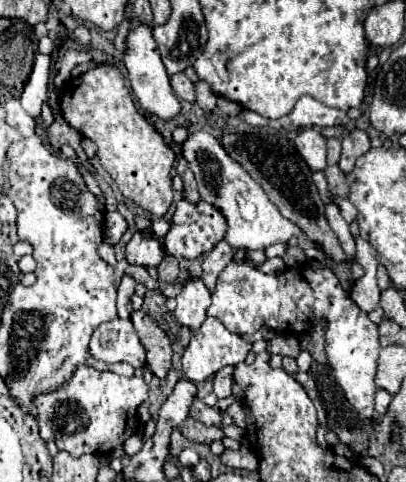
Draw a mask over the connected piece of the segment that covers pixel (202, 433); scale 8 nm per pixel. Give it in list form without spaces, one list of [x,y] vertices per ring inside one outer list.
[[[187,418],[179,426],[179,432],[183,434],[183,438],[187,438],[193,444],[211,444],[213,440],[221,440],[225,436],[219,426],[205,426],[195,418]]]

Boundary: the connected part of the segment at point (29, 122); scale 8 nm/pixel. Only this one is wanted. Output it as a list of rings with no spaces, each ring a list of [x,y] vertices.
[[[17,102],[7,104],[7,124],[13,126],[23,138],[35,134],[35,122],[33,122],[33,118]]]

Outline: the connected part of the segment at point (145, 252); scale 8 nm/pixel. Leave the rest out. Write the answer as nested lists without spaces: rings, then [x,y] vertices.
[[[135,232],[127,244],[127,260],[131,264],[157,268],[163,260],[161,242],[147,232]]]

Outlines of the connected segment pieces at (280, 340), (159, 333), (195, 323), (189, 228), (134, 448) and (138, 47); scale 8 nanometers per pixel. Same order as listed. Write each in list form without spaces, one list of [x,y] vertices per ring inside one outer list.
[[[277,334],[275,338],[271,338],[271,340],[267,342],[267,352],[269,352],[269,354],[281,354],[281,356],[297,358],[301,350],[299,350],[299,342],[297,342],[297,338]]]
[[[133,310],[131,322],[139,334],[139,340],[145,348],[145,352],[147,352],[147,368],[157,378],[163,380],[171,368],[171,358],[173,358],[171,340],[167,336],[167,332],[163,328],[159,328],[155,318],[145,314],[143,310]]]
[[[201,280],[187,282],[181,294],[177,296],[177,308],[173,312],[175,322],[191,330],[199,328],[205,322],[205,312],[211,306],[211,292]]]
[[[181,198],[175,206],[175,212],[171,218],[171,228],[163,238],[163,246],[165,246],[165,252],[175,258],[181,256],[181,258],[193,260],[205,252],[211,252],[215,248],[215,244],[225,238],[225,232],[227,232],[227,220],[221,214],[221,210],[217,210],[215,206],[211,206],[203,200],[199,200],[197,204],[191,204],[189,200]]]
[[[133,434],[133,436],[129,436],[129,438],[125,440],[125,444],[123,444],[123,448],[125,448],[125,452],[127,452],[127,458],[133,456],[135,452],[139,452],[141,446],[143,446],[143,438],[141,438],[141,434]]]
[[[133,20],[133,30],[127,38],[127,50],[123,54],[123,62],[129,72],[131,90],[143,110],[147,110],[149,114],[155,114],[161,120],[171,120],[181,112],[181,104],[179,104],[177,96],[173,94],[173,88],[169,84],[169,74],[165,72],[165,66],[157,52],[157,44],[153,40],[149,24],[141,24],[141,22]]]

